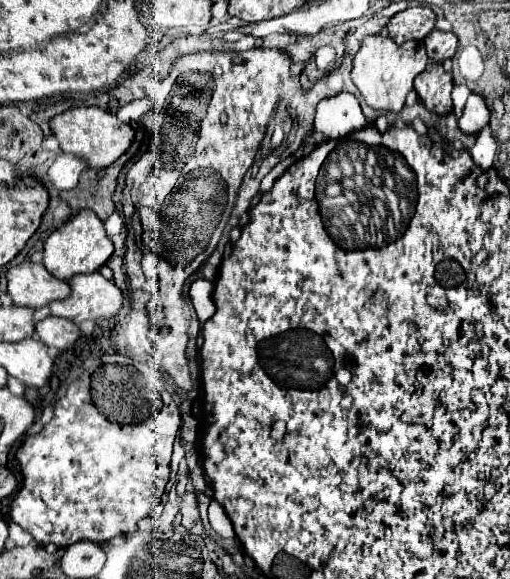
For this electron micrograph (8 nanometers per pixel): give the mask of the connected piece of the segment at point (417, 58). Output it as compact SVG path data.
M384 29L378 35L366 37L360 45L360 51L354 57L352 67L352 81L362 93L364 101L378 111L390 111L398 113L404 107L404 99L408 91L414 87L416 75L420 75L428 65L428 55L422 41L406 41L402 45L396 45L388 31Z

